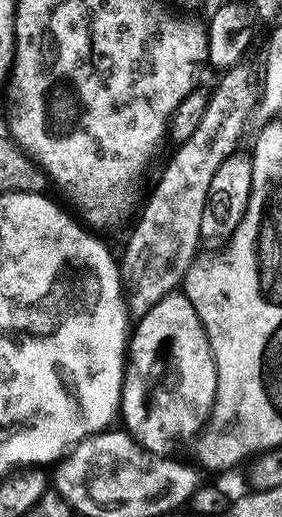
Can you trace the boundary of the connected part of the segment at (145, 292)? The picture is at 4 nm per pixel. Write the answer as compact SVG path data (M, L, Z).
M249 60L230 66L218 78L221 79L217 87L212 87L207 112L203 112L199 128L195 128L189 139L176 147L177 151L166 164L153 195L144 199L132 223L133 231L129 234L125 251L119 254L123 297L130 319L143 317L148 310L155 308L155 304L159 304L159 300L163 300L163 296L174 293L184 283L189 265L199 253L197 245L203 242L201 225L211 176L215 176L219 164L238 149L237 141L245 130L249 113L258 109L263 78L258 67L256 70Z

